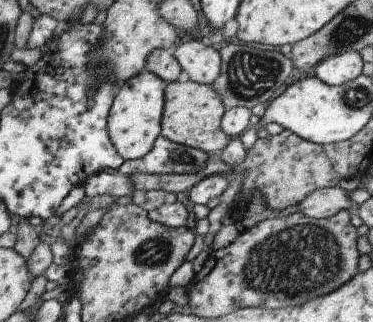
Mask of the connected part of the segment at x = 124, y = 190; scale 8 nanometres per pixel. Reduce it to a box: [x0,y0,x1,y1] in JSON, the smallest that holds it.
[83,171,133,198]

